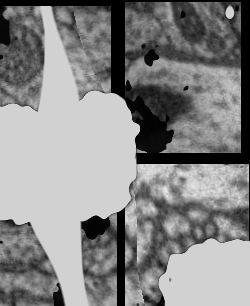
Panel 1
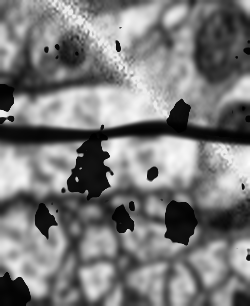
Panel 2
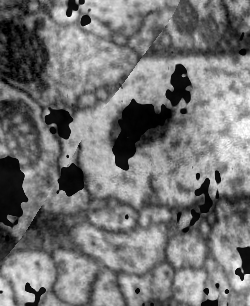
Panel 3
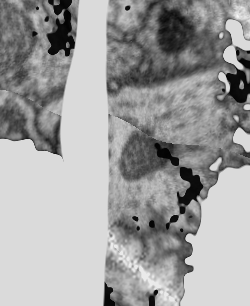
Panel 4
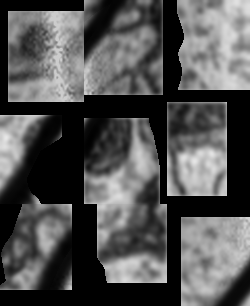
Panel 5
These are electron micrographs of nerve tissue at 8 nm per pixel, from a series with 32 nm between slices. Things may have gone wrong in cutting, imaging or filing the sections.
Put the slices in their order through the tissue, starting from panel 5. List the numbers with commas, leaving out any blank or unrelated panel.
5, 2, 3, 4, 1

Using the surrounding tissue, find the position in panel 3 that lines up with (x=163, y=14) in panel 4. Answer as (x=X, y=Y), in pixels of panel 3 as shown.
(x=155, y=26)

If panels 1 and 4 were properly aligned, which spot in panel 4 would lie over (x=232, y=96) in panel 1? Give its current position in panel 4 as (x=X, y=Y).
(x=208, y=106)

